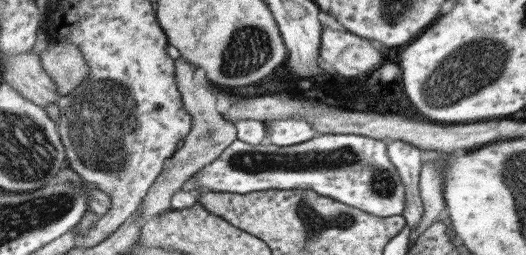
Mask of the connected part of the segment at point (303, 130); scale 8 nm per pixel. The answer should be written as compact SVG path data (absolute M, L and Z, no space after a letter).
M274 119L269 122L268 144L290 146L306 142L318 135L306 119Z

